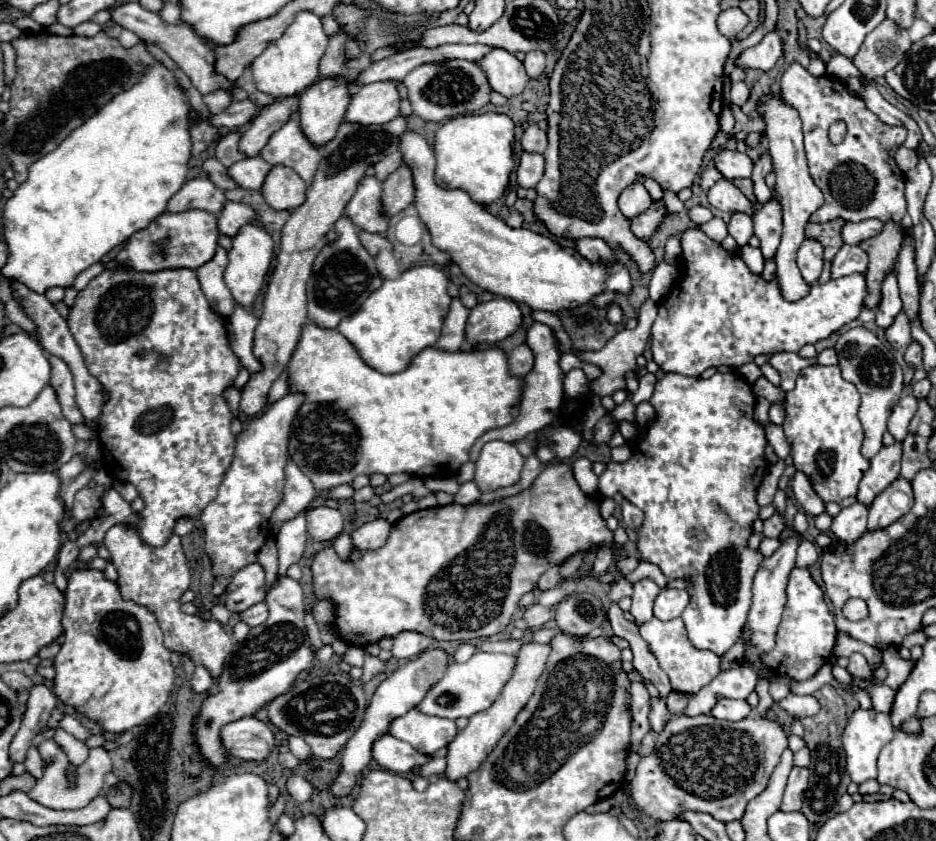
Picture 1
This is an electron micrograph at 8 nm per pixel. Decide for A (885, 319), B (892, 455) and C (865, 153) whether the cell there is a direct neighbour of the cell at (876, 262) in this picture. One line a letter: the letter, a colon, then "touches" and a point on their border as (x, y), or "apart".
A: touches (880, 287)
B: apart
C: touches (892, 221)

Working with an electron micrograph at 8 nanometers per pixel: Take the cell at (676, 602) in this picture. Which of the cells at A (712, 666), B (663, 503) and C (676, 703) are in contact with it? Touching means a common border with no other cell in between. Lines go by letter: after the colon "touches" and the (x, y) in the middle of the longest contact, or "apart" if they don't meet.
A: touches (666, 620)
B: touches (687, 603)
C: apart

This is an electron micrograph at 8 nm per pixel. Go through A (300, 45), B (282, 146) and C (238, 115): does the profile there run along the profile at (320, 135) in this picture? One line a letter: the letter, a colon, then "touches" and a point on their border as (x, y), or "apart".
A: touches (308, 86)
B: touches (305, 135)
C: apart

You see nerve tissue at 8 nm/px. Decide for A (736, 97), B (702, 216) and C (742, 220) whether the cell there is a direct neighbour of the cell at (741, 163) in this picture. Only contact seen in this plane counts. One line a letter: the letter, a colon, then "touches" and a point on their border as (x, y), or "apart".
A: apart
B: apart
C: apart

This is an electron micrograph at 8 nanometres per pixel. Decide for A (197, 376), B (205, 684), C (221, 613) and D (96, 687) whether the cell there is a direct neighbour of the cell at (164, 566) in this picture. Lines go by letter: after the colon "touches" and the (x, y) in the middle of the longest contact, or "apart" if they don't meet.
A: touches (145, 542)
B: touches (208, 669)
C: touches (219, 623)
D: touches (149, 610)

